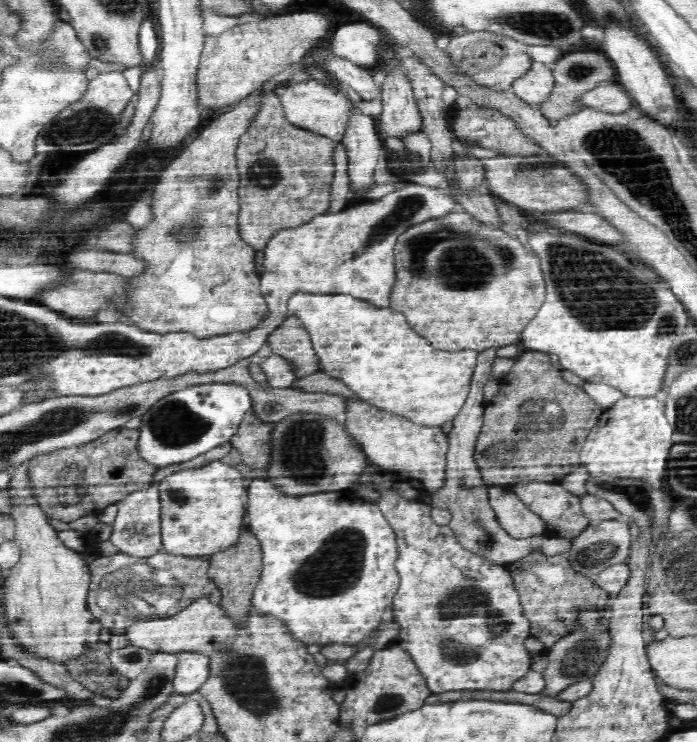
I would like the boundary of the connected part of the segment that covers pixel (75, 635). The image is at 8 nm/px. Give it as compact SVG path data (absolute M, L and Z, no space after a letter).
M29 461L20 462L10 466L8 473L11 475L10 484L7 486L7 496L11 499L10 516L15 522L15 541L20 547L20 560L6 572L4 607L9 627L26 648L34 648L38 656L46 656L54 662L64 662L80 656L88 646L98 642L102 624L89 611L87 604L90 569L81 552L68 548L60 539L59 532L49 523L49 518L38 504L34 492L32 474L29 473Z

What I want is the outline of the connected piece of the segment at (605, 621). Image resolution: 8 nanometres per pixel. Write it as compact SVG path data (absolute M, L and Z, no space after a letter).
M585 610L580 616L580 627L562 636L552 648L547 650L548 667L543 673L545 681L544 693L550 697L561 695L566 688L585 680L589 676L596 676L600 666L607 660L608 647L611 643L609 618L611 610L604 610L599 614L596 610Z

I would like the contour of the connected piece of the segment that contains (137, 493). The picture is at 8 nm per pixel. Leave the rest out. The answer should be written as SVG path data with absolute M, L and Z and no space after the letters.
M157 483L136 487L118 501L118 510L113 520L109 540L130 556L146 558L162 550L161 493Z

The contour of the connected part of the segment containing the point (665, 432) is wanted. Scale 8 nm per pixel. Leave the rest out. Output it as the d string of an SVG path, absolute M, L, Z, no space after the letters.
M625 396L604 410L587 434L580 451L582 466L588 468L591 477L614 474L618 478L662 480L670 448L674 446L672 434L674 429L665 417L665 404L656 396Z

